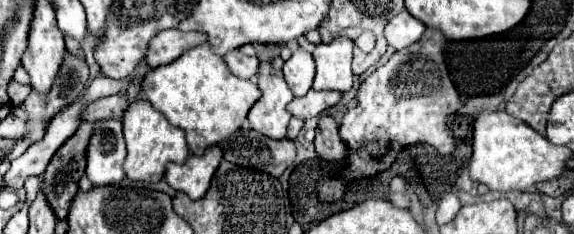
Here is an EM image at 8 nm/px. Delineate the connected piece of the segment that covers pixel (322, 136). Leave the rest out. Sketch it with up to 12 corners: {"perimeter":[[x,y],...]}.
{"perimeter":[[324,115],[316,127],[314,147],[320,159],[340,161],[346,147],[338,123]]}

